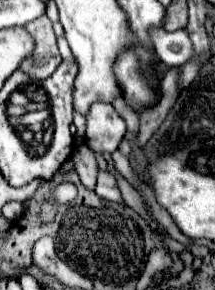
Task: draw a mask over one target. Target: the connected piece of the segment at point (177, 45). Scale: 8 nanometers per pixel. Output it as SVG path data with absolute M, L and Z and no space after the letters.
M156 27L150 31L150 39L160 61L166 63L168 67L178 67L192 57L192 43L188 31L168 33L162 27Z

